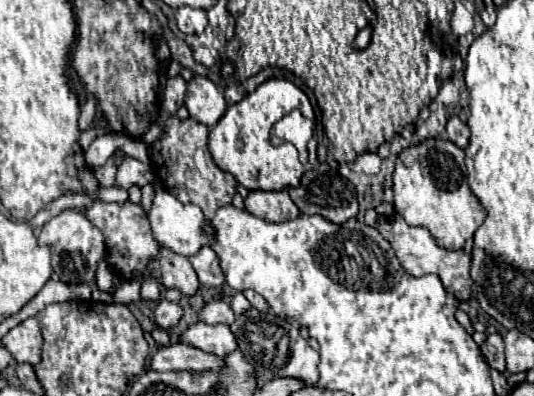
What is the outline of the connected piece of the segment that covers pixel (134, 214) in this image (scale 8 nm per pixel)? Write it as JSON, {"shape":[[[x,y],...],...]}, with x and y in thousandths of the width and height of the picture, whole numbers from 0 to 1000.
{"shape":[[[176,510],[176,520],[161,530],[161,551],[176,571],[184,571],[191,581],[191,591],[199,596],[199,657],[202,657],[206,677],[228,707],[258,702],[270,687],[277,657],[296,636],[296,616],[285,601],[277,551],[273,551],[262,515],[247,515],[247,510],[236,510],[236,515]]]}

